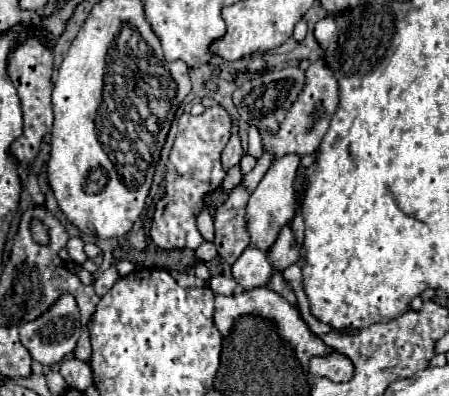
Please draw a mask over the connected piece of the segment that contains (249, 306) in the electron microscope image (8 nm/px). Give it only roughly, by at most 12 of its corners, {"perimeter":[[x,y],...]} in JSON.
{"perimeter":[[269,288],[217,296],[215,326],[227,338],[243,314],[273,320],[303,368],[331,348],[299,310]]}

